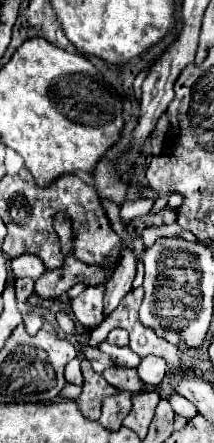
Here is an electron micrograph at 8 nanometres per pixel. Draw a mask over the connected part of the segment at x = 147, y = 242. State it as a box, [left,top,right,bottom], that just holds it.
[142,223,197,248]

